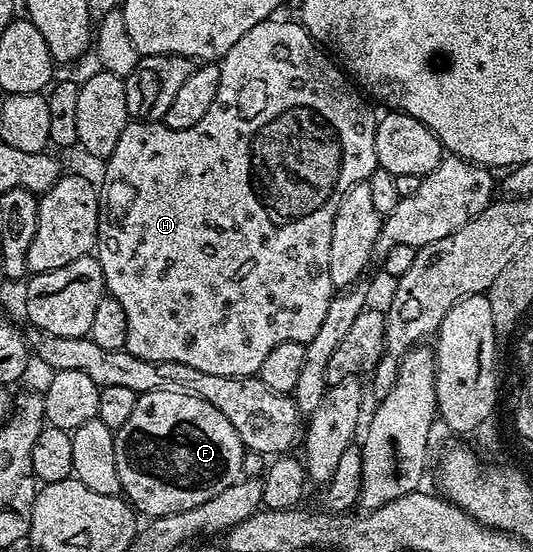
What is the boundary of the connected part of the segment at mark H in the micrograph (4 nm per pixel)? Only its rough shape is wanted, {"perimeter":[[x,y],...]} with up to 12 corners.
{"perimeter":[[300,21],[130,120],[95,257],[143,360],[326,319],[379,118]]}

